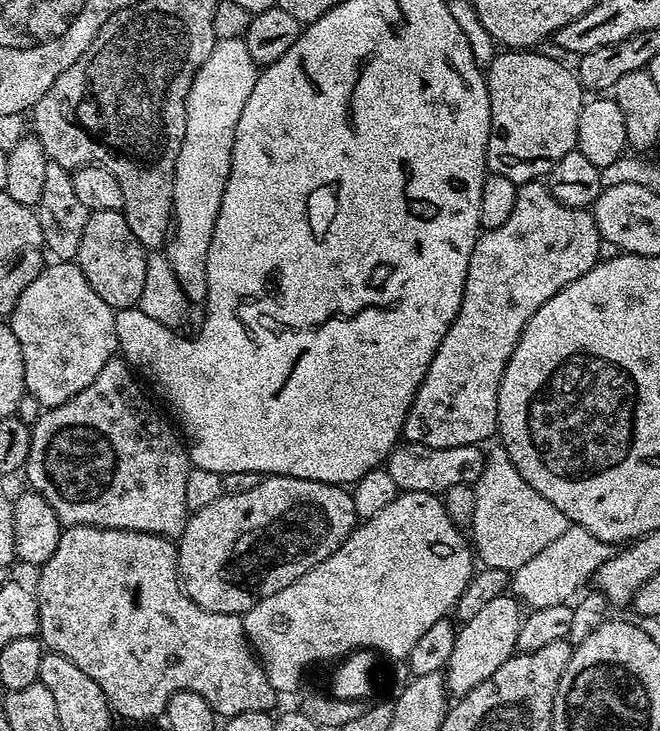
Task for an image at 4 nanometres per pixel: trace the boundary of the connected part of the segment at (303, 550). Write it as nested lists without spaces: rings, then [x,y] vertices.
[[[265,475],[254,486],[254,490],[245,490],[242,494],[233,492],[220,496],[210,506],[202,506],[195,509],[189,515],[183,532],[178,537],[178,547],[176,550],[176,562],[180,569],[180,583],[184,585],[184,592],[198,606],[202,606],[211,612],[235,612],[243,614],[249,612],[259,600],[265,600],[270,594],[290,586],[298,578],[302,578],[314,566],[318,566],[330,554],[334,554],[346,542],[346,538],[352,535],[356,529],[358,517],[354,508],[354,498],[347,487],[339,484],[327,484],[317,480],[307,480],[306,478],[294,478],[293,476],[273,476]]]

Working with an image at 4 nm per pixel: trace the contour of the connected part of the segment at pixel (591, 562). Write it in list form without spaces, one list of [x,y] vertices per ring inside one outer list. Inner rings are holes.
[[[570,526],[564,534],[543,547],[534,558],[514,572],[515,595],[533,609],[567,604],[585,587],[583,584],[588,579],[591,581],[595,577],[598,569],[613,554],[613,545],[602,542],[594,534],[590,534],[590,530]]]

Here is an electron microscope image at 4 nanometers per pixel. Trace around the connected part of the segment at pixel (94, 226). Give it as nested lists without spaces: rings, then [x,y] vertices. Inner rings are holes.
[[[120,210],[92,212],[86,222],[86,230],[82,230],[82,242],[75,255],[82,274],[86,274],[98,298],[114,310],[139,305],[142,286],[146,286],[148,257],[144,244],[134,238],[134,230],[130,230],[128,219]]]

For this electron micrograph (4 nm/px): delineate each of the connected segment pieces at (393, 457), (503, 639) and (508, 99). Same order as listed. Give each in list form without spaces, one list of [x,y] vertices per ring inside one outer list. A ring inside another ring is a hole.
[[[400,442],[388,456],[386,471],[390,474],[390,478],[394,478],[400,492],[442,494],[446,490],[450,490],[450,486],[475,485],[479,475],[482,474],[485,455],[485,449],[479,444],[435,448],[434,446],[422,446],[411,442]]]
[[[503,594],[491,599],[473,620],[465,622],[459,627],[454,642],[454,654],[450,654],[446,669],[446,687],[453,697],[464,697],[467,692],[489,680],[494,672],[517,651],[516,643],[522,621],[520,608],[522,609],[521,601],[515,595]]]
[[[500,50],[487,65],[486,79],[490,94],[492,129],[488,135],[486,168],[510,178],[518,186],[528,180],[547,177],[552,167],[576,148],[580,111],[586,103],[586,89],[580,77],[560,60],[543,56],[540,50]]]

